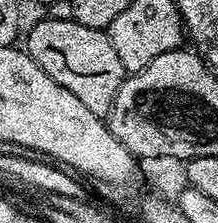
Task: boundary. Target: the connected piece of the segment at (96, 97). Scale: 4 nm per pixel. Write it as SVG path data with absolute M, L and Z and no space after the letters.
M45 18L30 30L27 51L55 83L63 90L71 90L91 114L108 117L115 94L119 94L119 86L127 75L119 54L115 54L115 46L111 46L108 31L83 26L74 19Z

